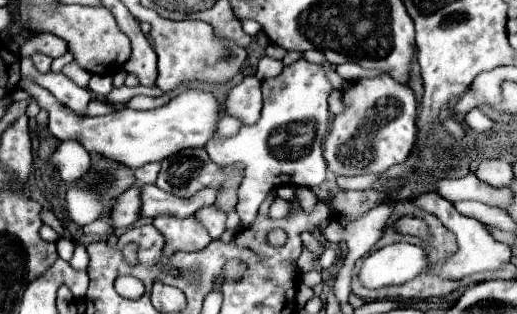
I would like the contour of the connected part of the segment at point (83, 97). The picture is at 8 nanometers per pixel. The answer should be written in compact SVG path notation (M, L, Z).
M21 57L21 73L23 73L23 77L33 77L41 87L49 89L63 105L73 109L77 115L85 115L85 107L91 101L91 95L87 89L75 85L67 75L51 73L51 71L41 75L33 67L31 59L25 59L25 57Z

